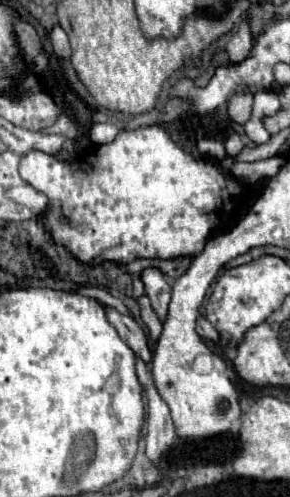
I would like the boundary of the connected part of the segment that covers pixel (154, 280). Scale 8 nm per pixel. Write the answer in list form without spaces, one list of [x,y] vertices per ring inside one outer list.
[[[145,269],[141,273],[141,279],[145,285],[145,293],[151,299],[151,305],[155,309],[159,321],[163,323],[167,319],[167,311],[169,311],[169,303],[171,303],[171,283],[159,269]]]

